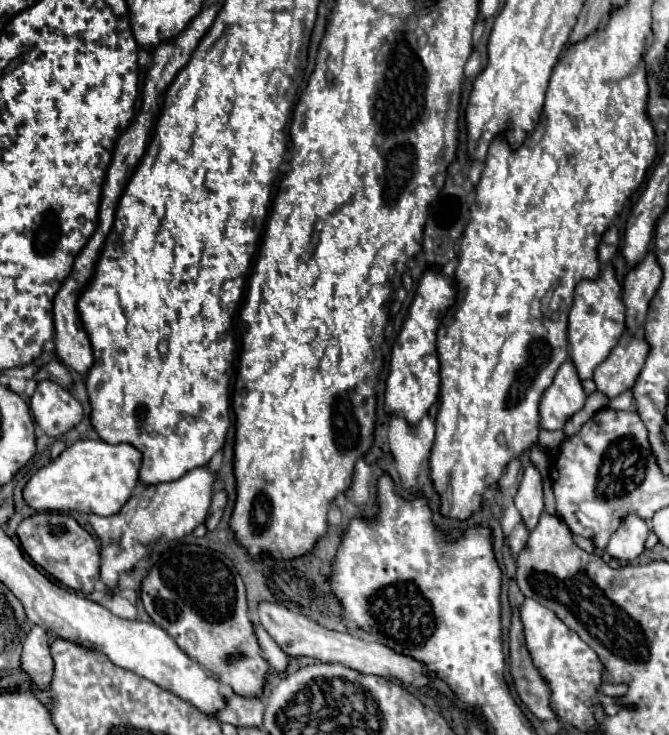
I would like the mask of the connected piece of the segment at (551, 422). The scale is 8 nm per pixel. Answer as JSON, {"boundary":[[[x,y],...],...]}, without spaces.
{"boundary":[[[567,359],[559,367],[551,387],[547,387],[543,397],[541,397],[541,403],[539,403],[541,429],[549,429],[549,431],[563,429],[563,425],[577,411],[583,409],[585,399],[587,399],[587,395],[583,391],[577,369],[575,369],[573,361]]]}

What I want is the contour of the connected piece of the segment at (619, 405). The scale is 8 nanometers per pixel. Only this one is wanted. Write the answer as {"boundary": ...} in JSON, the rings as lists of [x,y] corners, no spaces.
{"boundary":[[[629,389],[629,391],[625,391],[625,393],[617,395],[617,397],[613,397],[611,403],[609,403],[609,407],[611,407],[611,409],[621,409],[621,411],[635,411],[633,391]]]}

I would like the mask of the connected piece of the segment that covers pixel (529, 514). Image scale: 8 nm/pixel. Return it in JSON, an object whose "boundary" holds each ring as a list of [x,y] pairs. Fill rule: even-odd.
{"boundary":[[[529,463],[525,467],[519,491],[515,495],[515,505],[521,511],[521,517],[527,525],[527,529],[533,529],[539,521],[539,515],[543,513],[543,489],[541,489],[541,473],[535,467],[535,463]]]}

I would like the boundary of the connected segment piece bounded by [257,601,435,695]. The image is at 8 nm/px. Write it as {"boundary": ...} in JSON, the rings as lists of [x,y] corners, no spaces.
{"boundary":[[[259,601],[257,603],[257,613],[259,613],[261,625],[265,627],[265,631],[271,635],[271,639],[289,657],[305,655],[305,657],[319,659],[323,663],[339,663],[339,665],[345,665],[349,669],[357,669],[361,673],[393,677],[393,679],[399,679],[401,683],[425,689],[429,695],[435,695],[435,691],[429,689],[429,685],[427,685],[429,677],[423,673],[423,665],[417,665],[417,661],[413,661],[411,657],[393,653],[393,649],[381,645],[379,641],[363,641],[363,639],[359,639],[355,635],[349,635],[349,633],[339,633],[339,631],[319,627],[315,621],[311,621],[305,615],[295,613],[295,611],[287,609],[285,605],[279,605],[279,603]]]}

